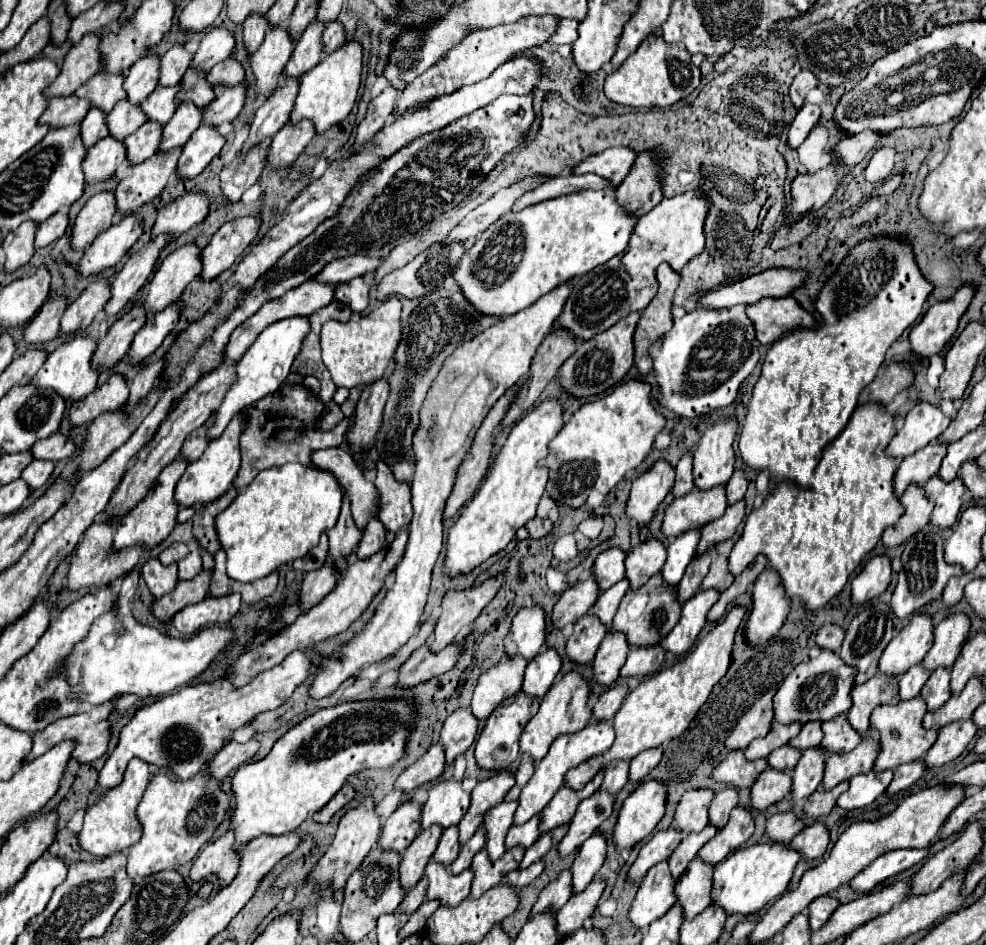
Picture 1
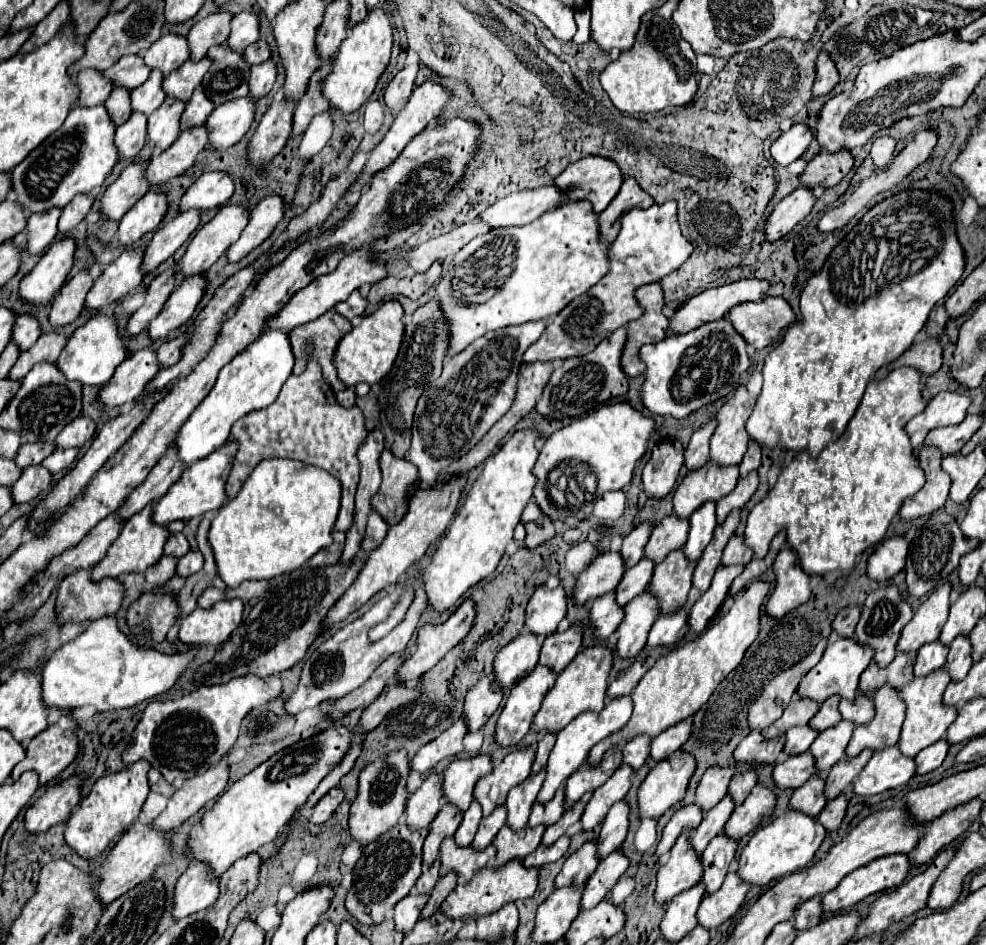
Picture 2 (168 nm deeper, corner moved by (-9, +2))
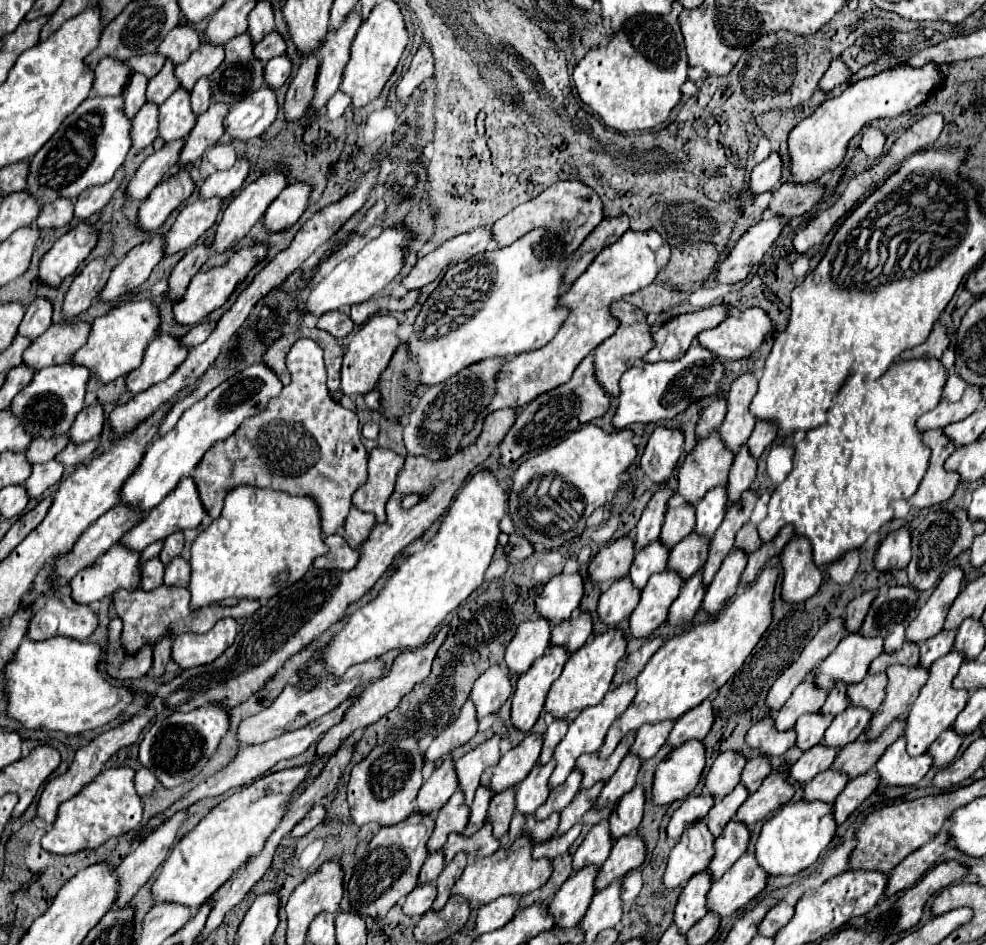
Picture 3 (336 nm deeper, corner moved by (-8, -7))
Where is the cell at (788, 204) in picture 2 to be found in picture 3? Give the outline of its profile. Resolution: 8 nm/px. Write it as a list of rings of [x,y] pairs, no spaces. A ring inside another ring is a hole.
[[[772,216],[750,226],[748,232],[736,242],[730,256],[718,266],[718,282],[734,284],[748,276],[752,266],[756,266],[766,250],[776,242],[782,228],[786,226],[784,216]]]

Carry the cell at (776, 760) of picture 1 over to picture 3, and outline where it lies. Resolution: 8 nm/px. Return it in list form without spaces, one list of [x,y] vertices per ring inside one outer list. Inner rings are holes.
[[[806,714],[806,716],[802,716],[796,722],[796,726],[794,726],[794,730],[798,734],[796,746],[802,752],[806,752],[812,746],[820,744],[822,738],[824,738],[826,728],[830,726],[830,722],[832,722],[832,716],[820,716],[820,714]]]

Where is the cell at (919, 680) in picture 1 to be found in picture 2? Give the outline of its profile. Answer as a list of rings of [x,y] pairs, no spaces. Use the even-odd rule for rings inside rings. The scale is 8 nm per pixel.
[[[933,641],[933,643],[925,643],[921,647],[921,651],[917,651],[917,663],[915,663],[915,675],[927,675],[929,671],[943,667],[945,665],[945,655],[947,655],[949,647],[943,645],[941,641]]]

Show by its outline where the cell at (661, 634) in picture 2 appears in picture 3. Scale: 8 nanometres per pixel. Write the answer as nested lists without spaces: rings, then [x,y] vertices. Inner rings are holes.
[[[696,572],[692,578],[688,578],[678,594],[678,598],[672,602],[670,612],[668,612],[668,624],[670,626],[680,626],[684,628],[686,624],[692,622],[694,614],[702,606],[704,598],[704,586],[702,586],[702,576]]]

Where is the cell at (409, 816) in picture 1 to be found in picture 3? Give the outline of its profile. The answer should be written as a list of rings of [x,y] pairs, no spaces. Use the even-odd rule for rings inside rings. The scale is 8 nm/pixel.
[[[444,760],[432,776],[422,784],[416,804],[420,814],[438,814],[438,810],[450,800],[450,796],[458,790],[458,780],[456,780],[456,770],[452,760]]]

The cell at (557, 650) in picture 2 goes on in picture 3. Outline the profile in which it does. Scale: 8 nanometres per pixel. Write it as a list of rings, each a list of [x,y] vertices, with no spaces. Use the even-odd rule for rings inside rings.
[[[588,614],[574,616],[574,618],[564,620],[562,624],[556,624],[552,628],[550,646],[562,646],[568,654],[574,654],[576,650],[580,650],[586,644],[590,634],[592,634],[590,616]]]

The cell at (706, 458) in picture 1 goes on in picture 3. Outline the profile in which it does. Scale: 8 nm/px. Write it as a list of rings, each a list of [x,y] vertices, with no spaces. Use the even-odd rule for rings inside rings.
[[[744,374],[740,378],[736,378],[730,386],[728,392],[728,412],[726,418],[720,426],[720,438],[724,442],[724,446],[736,454],[750,438],[752,430],[754,430],[754,416],[750,414],[748,406],[756,394],[756,378],[754,374]]]

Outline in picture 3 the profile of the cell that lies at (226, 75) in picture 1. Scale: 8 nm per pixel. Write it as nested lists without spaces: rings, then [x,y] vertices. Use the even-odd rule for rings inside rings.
[[[272,32],[268,34],[264,40],[260,40],[256,46],[254,46],[254,56],[262,62],[268,62],[280,54],[286,52],[286,44],[284,44],[284,38],[278,34],[278,32]]]

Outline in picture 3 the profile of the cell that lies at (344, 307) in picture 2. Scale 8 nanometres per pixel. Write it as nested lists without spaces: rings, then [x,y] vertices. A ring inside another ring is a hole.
[[[334,310],[334,312],[328,312],[328,314],[322,314],[318,318],[318,328],[330,332],[332,336],[336,338],[346,338],[352,330],[354,330],[354,324],[350,320],[350,316],[346,316],[344,312],[340,310]]]

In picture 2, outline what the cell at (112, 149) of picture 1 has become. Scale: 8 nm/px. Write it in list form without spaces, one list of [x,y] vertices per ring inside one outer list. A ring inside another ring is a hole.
[[[135,111],[115,133],[115,145],[123,159],[133,159],[147,141],[147,115]]]

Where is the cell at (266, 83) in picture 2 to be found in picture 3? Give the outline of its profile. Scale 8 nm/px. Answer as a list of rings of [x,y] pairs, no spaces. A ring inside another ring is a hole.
[[[278,56],[278,58],[272,58],[266,66],[264,66],[264,84],[272,90],[280,88],[286,78],[290,76],[290,60],[286,56]]]

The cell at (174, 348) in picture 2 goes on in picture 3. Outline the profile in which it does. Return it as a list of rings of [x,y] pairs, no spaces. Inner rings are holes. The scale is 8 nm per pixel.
[[[214,322],[212,324],[198,324],[198,326],[194,326],[186,336],[180,338],[180,344],[184,348],[194,348],[194,346],[202,344],[210,336],[210,332],[214,330],[214,326],[216,326]]]

